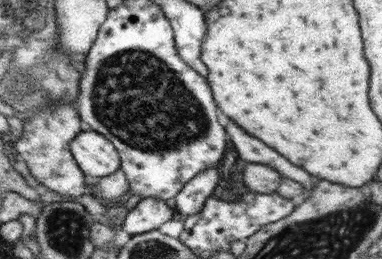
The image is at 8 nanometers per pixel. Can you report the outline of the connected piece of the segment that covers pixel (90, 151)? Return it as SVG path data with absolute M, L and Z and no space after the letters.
M82 131L70 150L84 175L103 177L120 168L117 148L97 131Z

